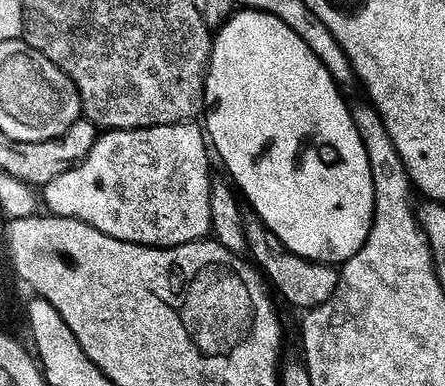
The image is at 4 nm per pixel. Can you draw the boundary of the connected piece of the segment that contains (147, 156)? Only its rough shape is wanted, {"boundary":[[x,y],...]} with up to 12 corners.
{"boundary":[[193,121],[109,129],[52,214],[174,247],[211,231]]}

